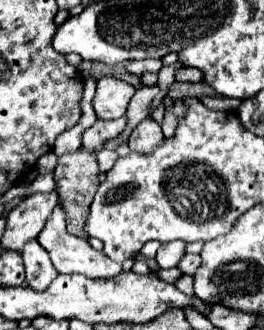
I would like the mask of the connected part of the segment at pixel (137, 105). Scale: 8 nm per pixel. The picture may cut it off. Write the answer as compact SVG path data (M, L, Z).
M158 86L137 89L130 100L125 113L128 123L125 130L116 138L106 141L104 147L115 151L116 148L128 142L134 128L148 116L150 103L160 92Z

